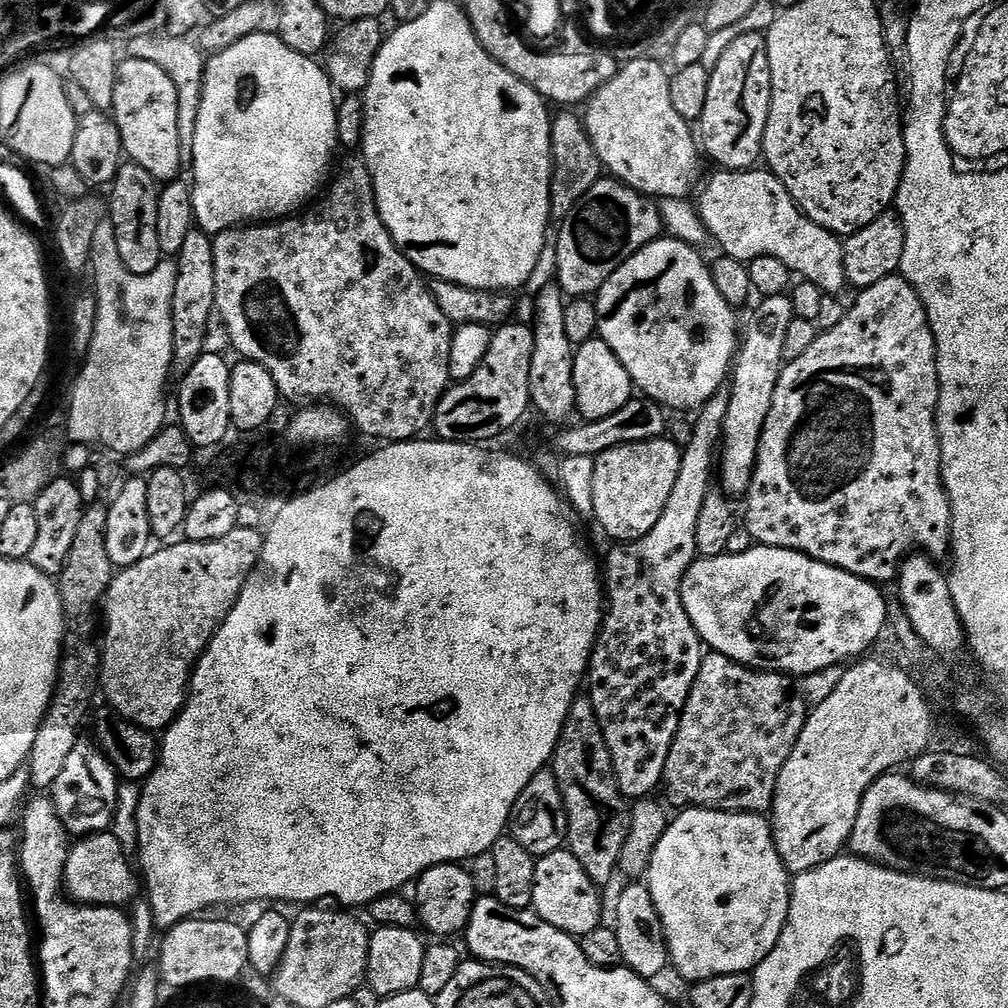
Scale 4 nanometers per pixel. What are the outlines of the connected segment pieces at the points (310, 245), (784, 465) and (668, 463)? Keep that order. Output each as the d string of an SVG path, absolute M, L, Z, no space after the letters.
M356 158L356 160L342 161L340 169L338 168L339 164L335 169L336 177L334 177L335 172L331 177L332 185L330 185L331 180L327 185L328 193L326 193L326 188L323 195L307 210L301 211L291 218L264 222L259 226L227 228L225 232L215 233L212 241L214 246L214 294L216 295L214 312L228 334L231 351L233 353L236 351L237 357L253 360L258 366L266 366L266 370L270 370L270 378L274 378L280 395L285 401L323 402L347 416L354 425L355 431L357 428L358 431L380 440L376 442L414 440L423 433L420 431L424 427L427 429L431 425L438 402L450 386L450 342L454 325L448 321L446 314L442 314L442 310L438 310L438 302L434 302L431 287L426 283L420 269L415 268L400 253L399 246L392 241L392 236L386 230L386 226L378 214L374 182L367 164L363 159Z
M897 274L887 276L878 282L874 282L874 286L863 289L859 293L860 296L845 311L842 322L838 322L838 326L834 326L828 332L820 332L815 342L810 346L810 350L806 350L806 354L802 354L798 358L787 361L780 370L778 378L778 386L774 386L774 398L770 406L770 414L766 418L766 426L760 435L760 449L756 455L756 469L752 475L752 484L748 488L746 503L744 508L743 527L747 528L748 535L757 545L765 548L789 548L795 552L805 552L807 556L813 556L815 560L820 560L824 564L829 564L835 568L846 570L855 576L861 576L863 580L873 582L881 582L880 580L895 581L898 576L898 569L901 560L909 555L913 550L919 550L921 553L927 554L933 558L940 558L940 555L947 553L950 548L950 535L952 533L952 507L948 501L948 491L944 489L944 479L940 473L940 435L936 429L936 407L940 401L940 368L936 365L936 339L932 333L932 327L928 325L928 311L924 309L924 303L920 301L920 295L912 289L912 284L904 279L903 275Z
M669 438L647 440L614 446L600 456L595 457L593 476L593 514L595 523L600 523L600 528L617 545L633 544L640 540L654 526L658 526L658 518L662 518L662 510L666 510L666 502L670 502L670 493L674 491L674 482L678 482L680 469L681 445L675 444Z

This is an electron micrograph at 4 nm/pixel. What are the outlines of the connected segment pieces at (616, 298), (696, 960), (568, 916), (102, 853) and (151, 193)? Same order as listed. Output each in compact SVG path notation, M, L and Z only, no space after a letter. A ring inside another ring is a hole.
M671 238L648 244L626 260L594 297L596 331L626 366L633 385L645 397L665 409L693 408L699 410L715 392L721 391L729 379L730 369L738 351L738 324L734 308L718 292L709 261L699 256L695 247Z
M685 808L671 817L648 864L646 883L654 898L654 906L664 923L664 939L668 941L671 967L677 968L688 982L725 976L735 972L751 973L774 950L786 926L788 907L792 901L790 873L784 867L772 837L767 815L758 812L719 812L709 808ZM701 896L712 900L717 896L716 912L699 908L695 900Z
M569 850L551 852L537 859L532 908L542 919L550 922L550 926L577 938L601 927L600 894L601 889L587 876L582 863Z
M111 831L95 832L92 836L77 839L68 849L68 861L64 867L64 887L67 895L73 901L93 906L131 905L137 899L136 891L141 891L142 884L138 879L138 872L133 861L131 864L128 860L131 860L129 853L122 850L118 838L114 838Z
M131 162L121 163L115 180L110 185L112 191L112 213L110 219L118 242L118 254L134 274L150 274L162 262L158 246L158 202L161 185L142 166Z

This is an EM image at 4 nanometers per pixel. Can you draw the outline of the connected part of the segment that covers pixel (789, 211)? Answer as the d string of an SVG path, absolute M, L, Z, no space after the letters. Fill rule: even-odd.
M716 170L707 180L708 177L698 192L698 213L707 235L716 239L725 257L743 262L759 256L778 258L778 262L786 262L791 272L801 272L807 283L818 286L825 294L840 294L846 288L841 237L805 216L773 172Z

